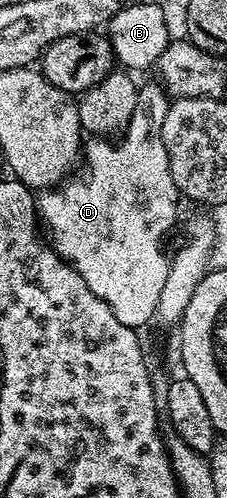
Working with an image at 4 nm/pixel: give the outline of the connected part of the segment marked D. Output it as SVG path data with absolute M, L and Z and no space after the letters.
M141 83L136 89L134 114L120 138L124 140L113 142L108 138L92 138L89 144L87 141L83 145L82 160L88 163L84 184L64 182L41 191L38 196L38 216L56 253L82 274L82 282L86 282L86 286L110 306L114 318L118 318L122 326L137 330L143 329L143 324L156 315L158 298L162 298L162 286L166 286L170 267L169 253L164 253L164 235L175 226L176 207L182 203L180 191L170 174L170 158L162 142L162 122L166 122L169 103L170 97L163 84Z

